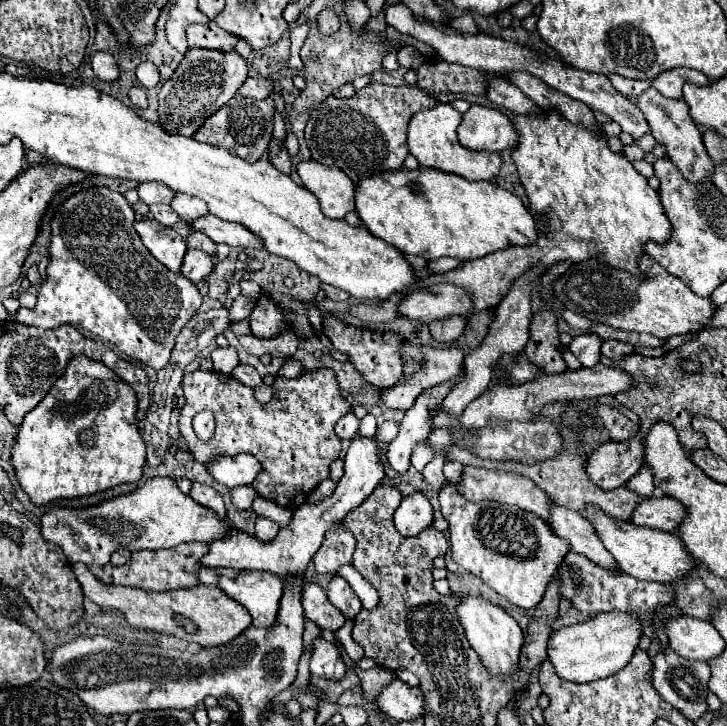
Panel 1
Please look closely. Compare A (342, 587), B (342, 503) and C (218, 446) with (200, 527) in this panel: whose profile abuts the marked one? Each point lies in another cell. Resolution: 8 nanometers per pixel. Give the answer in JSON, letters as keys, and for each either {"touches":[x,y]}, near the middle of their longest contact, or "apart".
{"A":"apart","B":{"touches":[223,537]},"C":"apart"}

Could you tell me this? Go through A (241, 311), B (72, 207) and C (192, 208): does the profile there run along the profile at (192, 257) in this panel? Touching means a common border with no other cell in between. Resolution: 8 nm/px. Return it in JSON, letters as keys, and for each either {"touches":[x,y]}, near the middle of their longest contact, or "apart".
{"A":"apart","B":{"touches":[189,279]},"C":"apart"}

